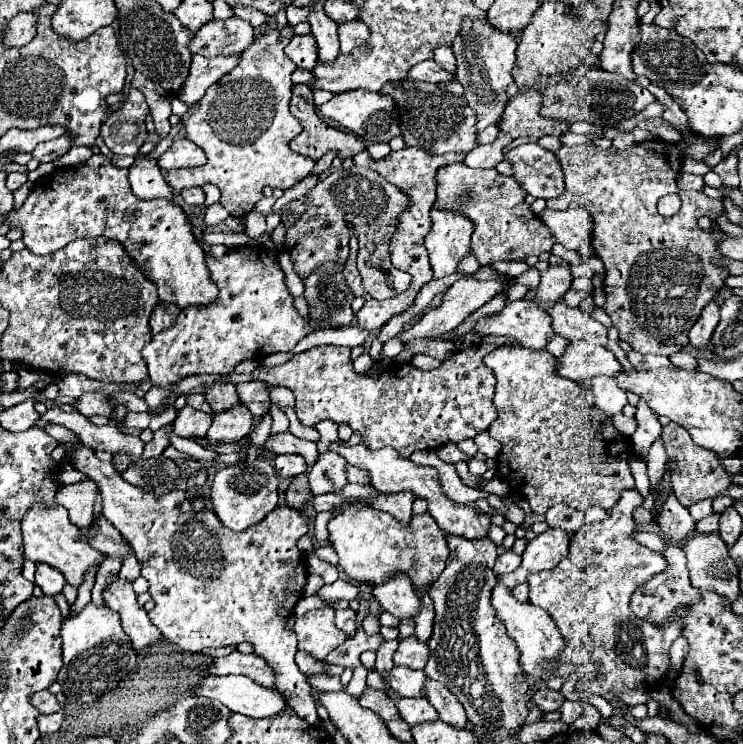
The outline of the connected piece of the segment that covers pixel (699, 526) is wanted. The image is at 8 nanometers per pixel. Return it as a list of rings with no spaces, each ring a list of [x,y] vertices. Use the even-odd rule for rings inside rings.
[[[714,513],[712,517],[706,517],[702,521],[696,523],[696,531],[698,533],[716,533],[718,531],[718,515]]]

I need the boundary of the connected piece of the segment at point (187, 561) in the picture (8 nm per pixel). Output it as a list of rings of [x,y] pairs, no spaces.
[[[80,445],[72,457],[72,465],[88,475],[88,479],[96,481],[102,493],[104,517],[130,541],[136,559],[142,565],[142,577],[150,583],[150,595],[154,599],[154,609],[148,611],[150,621],[160,629],[160,633],[182,651],[202,651],[202,649],[218,649],[226,645],[238,645],[248,641],[254,645],[254,651],[260,657],[266,657],[274,671],[278,673],[276,689],[288,699],[288,705],[294,709],[298,717],[302,717],[308,725],[320,727],[320,717],[310,695],[310,683],[304,673],[300,673],[294,653],[296,653],[296,637],[294,631],[286,629],[286,619],[292,615],[296,601],[302,595],[308,571],[306,559],[296,547],[296,541],[308,533],[306,517],[302,517],[296,509],[278,507],[264,521],[244,529],[232,531],[222,521],[218,521],[212,509],[194,511],[188,505],[186,493],[174,489],[166,495],[156,497],[152,491],[142,491],[126,483],[114,469],[112,463],[100,461],[92,449]]]

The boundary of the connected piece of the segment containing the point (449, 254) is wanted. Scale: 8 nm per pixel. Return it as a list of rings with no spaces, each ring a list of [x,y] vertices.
[[[432,209],[432,229],[426,235],[426,249],[430,253],[430,267],[434,279],[456,273],[458,263],[470,253],[472,225],[466,217]]]

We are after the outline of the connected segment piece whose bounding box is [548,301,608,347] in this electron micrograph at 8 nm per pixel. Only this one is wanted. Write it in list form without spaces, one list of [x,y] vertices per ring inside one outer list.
[[[558,301],[548,309],[552,317],[552,327],[558,335],[566,337],[568,341],[590,341],[594,345],[606,347],[608,335],[606,327],[596,319],[592,319],[590,313],[584,313],[580,309],[570,309],[566,303]]]

